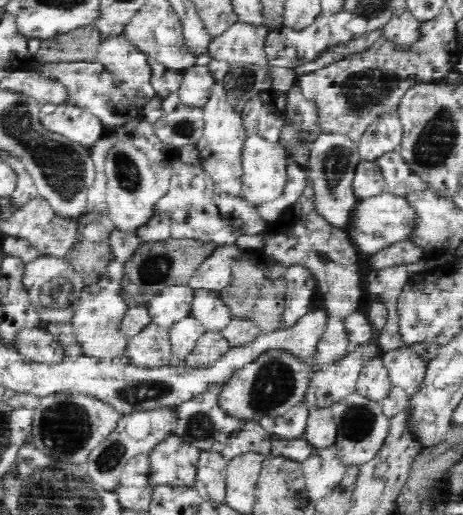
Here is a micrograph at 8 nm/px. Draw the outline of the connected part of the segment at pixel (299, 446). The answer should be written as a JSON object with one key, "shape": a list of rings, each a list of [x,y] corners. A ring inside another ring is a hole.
{"shape":[[[226,379],[211,382],[201,393],[193,396],[188,402],[180,404],[178,407],[180,416],[178,416],[178,426],[176,426],[174,434],[184,438],[186,442],[193,444],[199,450],[219,450],[228,462],[242,454],[253,452],[259,454],[264,460],[282,457],[301,464],[312,454],[314,448],[304,438],[278,439],[276,436],[268,434],[259,422],[255,423],[252,419],[239,419],[230,415],[220,403],[226,382]]]}

